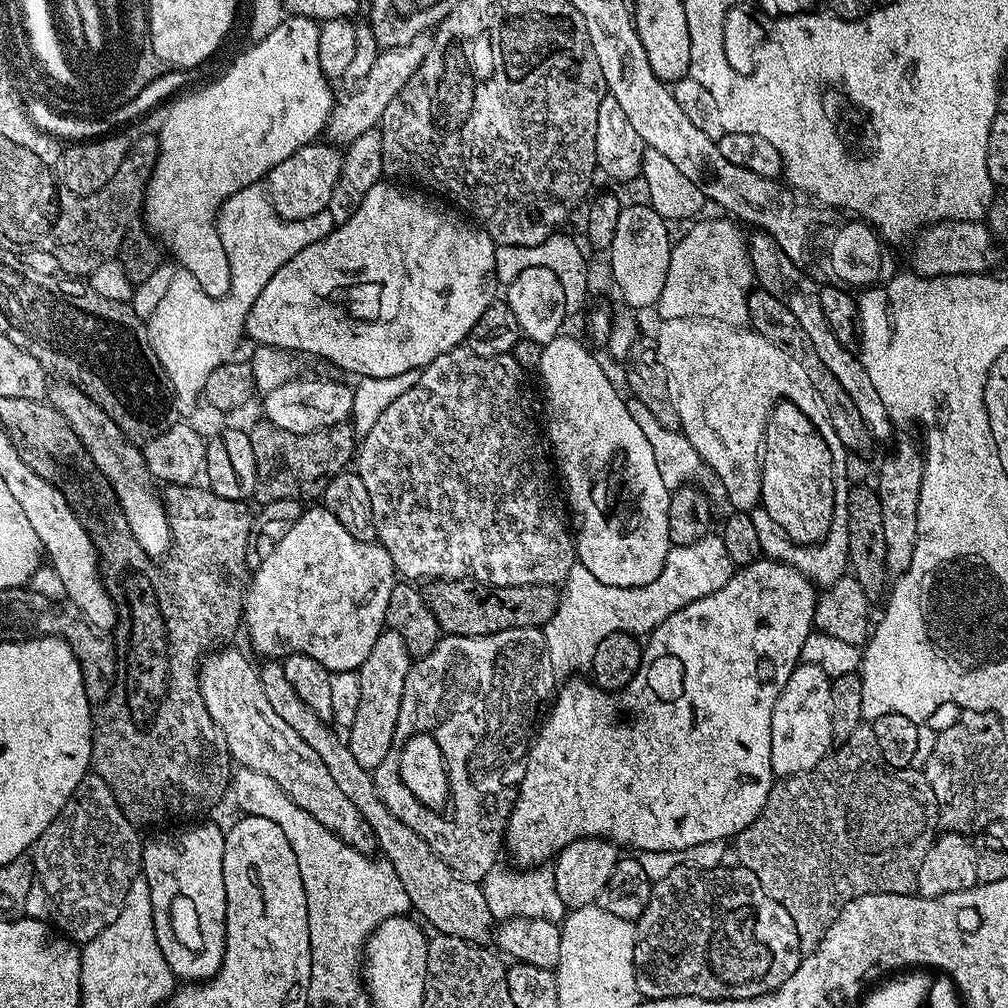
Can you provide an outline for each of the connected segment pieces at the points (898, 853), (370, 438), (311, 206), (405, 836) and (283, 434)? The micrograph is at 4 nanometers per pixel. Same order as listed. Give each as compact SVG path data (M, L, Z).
M861 722L854 730L854 734L850 734L850 738L843 740L839 746L833 747L832 751L822 758L822 762L818 762L818 766L802 774L777 779L766 798L766 806L762 806L762 810L754 818L754 822L750 822L750 826L746 826L734 837L734 844L736 844L736 856L740 859L737 860L739 867L750 870L754 878L762 882L762 890L766 890L766 894L770 894L770 898L774 898L774 902L781 904L786 914L794 918L794 930L798 930L798 946L801 953L807 954L820 948L826 929L836 921L840 911L854 898L871 892L902 894L903 896L910 896L916 892L918 870L922 867L922 858L926 858L926 850L930 850L932 841L938 835L937 829L932 829L931 824L934 826L940 824L940 811L938 810L938 798L934 798L934 790L930 782L926 782L923 771L916 771L910 767L888 767L880 756L871 723Z
M467 346L454 348L452 351L442 354L438 358L434 358L434 362L430 362L420 373L418 382L410 387L400 398L394 399L390 402L390 406L386 406L386 410L382 410L382 414L378 414L378 420L374 422L374 426L370 426L368 432L363 433L360 444L360 453L356 456L356 464L354 464L354 471L362 478L362 486L366 486L366 494L370 494L370 510L372 511L372 528L376 532L375 539L388 551L390 558L394 562L397 573L405 581L408 582L441 582L453 580L476 580L479 584L486 584L493 588L498 586L526 586L527 584L550 584L553 586L563 585L564 580L570 574L570 566L578 563L576 558L576 546L574 543L573 533L564 525L564 520L560 517L560 512L556 509L556 504L552 501L552 472L554 476L554 468L550 463L549 453L546 451L545 441L542 439L542 428L536 425L536 412L532 409L532 400L528 397L528 380L526 377L526 369L518 366L511 354L507 356L479 356L468 349Z
M313 142L302 146L290 158L278 162L266 177L266 188L270 193L273 208L286 220L305 220L325 211L331 202L331 195L339 186L345 157L328 144Z
M279 659L268 660L259 665L260 681L270 706L282 717L289 726L294 726L294 731L318 758L322 758L322 766L330 770L338 790L354 802L360 817L368 826L369 833L380 843L383 859L389 860L402 878L402 886L412 902L412 908L420 911L419 919L429 929L435 930L441 936L457 936L469 942L479 941L479 936L484 932L490 913L483 890L480 884L466 882L466 878L459 876L446 862L423 840L406 826L406 822L396 818L386 806L386 802L378 794L372 781L372 772L358 764L354 754L350 754L345 737L329 721L323 720L298 696L298 690L286 678L286 670Z
M260 422L256 429L248 432L250 442L254 446L254 462L256 463L256 491L265 501L298 500L312 502L315 498L323 497L324 488L332 481L333 476L341 471L340 452L334 441L328 437L327 431L294 434L290 430L282 430L267 422Z

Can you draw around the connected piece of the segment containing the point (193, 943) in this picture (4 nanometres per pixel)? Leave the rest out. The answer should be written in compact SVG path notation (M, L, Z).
M192 822L175 830L164 830L142 848L142 879L150 886L150 902L154 918L161 925L172 923L176 944L188 956L168 956L173 973L184 980L207 982L220 971L226 946L226 886L222 878L222 854L224 853L225 829L216 824Z

